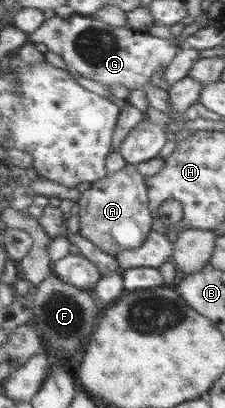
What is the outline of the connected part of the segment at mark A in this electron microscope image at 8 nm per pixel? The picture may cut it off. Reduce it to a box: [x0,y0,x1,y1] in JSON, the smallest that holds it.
[77,164,153,257]

